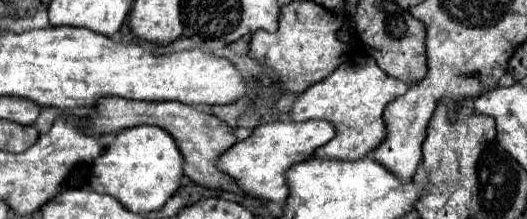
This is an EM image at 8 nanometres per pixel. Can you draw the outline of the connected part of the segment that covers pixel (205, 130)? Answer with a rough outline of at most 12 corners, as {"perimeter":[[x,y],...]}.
{"perimeter":[[107,97],[87,133],[157,125],[207,189],[235,181],[215,165],[237,143],[219,117],[177,101]]}

